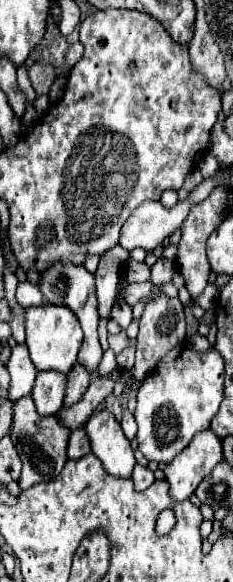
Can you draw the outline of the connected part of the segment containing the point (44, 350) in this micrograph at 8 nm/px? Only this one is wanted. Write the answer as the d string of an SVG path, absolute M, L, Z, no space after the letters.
M39 305L25 309L25 333L27 349L37 371L59 371L63 375L69 375L77 363L77 353L83 343L81 325L71 309L63 305Z

